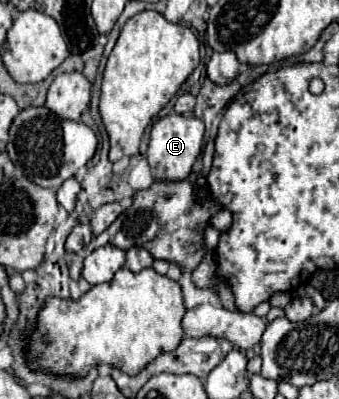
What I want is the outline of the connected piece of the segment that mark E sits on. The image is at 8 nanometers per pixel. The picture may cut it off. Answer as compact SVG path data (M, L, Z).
M169 113L165 117L159 117L151 127L151 139L147 147L147 161L153 177L167 181L185 179L191 173L193 163L203 149L203 133L205 133L203 121L197 117L185 117L179 113Z

